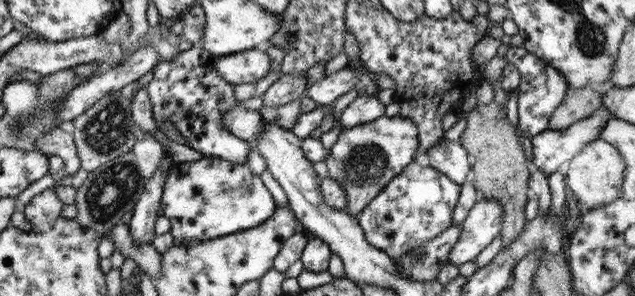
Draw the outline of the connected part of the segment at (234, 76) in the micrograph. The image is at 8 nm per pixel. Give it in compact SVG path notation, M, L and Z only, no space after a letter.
M264 48L250 49L218 57L214 68L228 84L239 85L260 79L270 74L270 58Z

